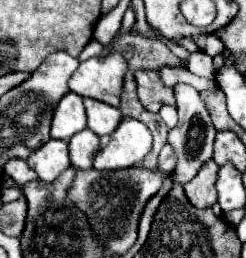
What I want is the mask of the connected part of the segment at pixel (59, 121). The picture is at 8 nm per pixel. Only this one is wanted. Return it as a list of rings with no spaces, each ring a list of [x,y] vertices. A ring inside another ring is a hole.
[[[66,93],[60,103],[54,109],[52,115],[52,125],[50,125],[50,135],[54,139],[64,139],[68,141],[74,133],[86,129],[86,117],[84,117],[84,105],[82,97],[76,93]]]

